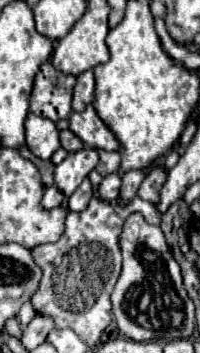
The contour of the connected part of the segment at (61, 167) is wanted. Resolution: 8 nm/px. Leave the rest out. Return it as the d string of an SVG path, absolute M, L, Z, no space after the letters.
M82 148L78 152L70 152L54 170L54 180L56 186L70 196L78 184L94 170L98 164L98 152L94 148Z

